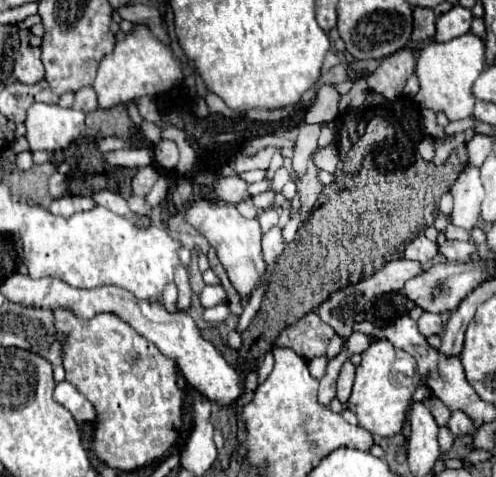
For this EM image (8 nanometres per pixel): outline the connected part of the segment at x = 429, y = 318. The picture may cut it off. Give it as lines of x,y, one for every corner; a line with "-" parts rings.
422,313
422,317
418,319
418,329
424,337
430,335
438,335
442,333
442,319
436,313

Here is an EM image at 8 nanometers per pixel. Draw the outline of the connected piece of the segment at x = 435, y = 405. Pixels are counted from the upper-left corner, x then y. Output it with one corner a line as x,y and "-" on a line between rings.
430,399
428,401
428,409
432,411
432,415
434,415
434,419
436,419
436,423
440,425
440,427
444,427
446,423
448,423
448,419
450,419
450,411
448,411
448,407
444,405
444,403
440,403
438,399

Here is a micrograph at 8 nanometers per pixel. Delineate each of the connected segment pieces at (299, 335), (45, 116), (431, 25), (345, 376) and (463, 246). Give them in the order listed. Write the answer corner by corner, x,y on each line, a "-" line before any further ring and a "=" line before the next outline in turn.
316,313
302,317
298,323
286,327
274,341
274,347
290,347
302,359
310,361
314,357
326,355
326,347
334,337
334,329
320,321
=
34,103
28,109
28,117
26,117
26,139
30,143
32,151
58,151
58,149
66,149
74,139
78,139
82,135
82,131
86,129
86,121
84,121
84,111
76,111
72,107
64,109
60,105
48,105
48,103
=
416,7
414,9
414,31
412,41
430,41
436,35
436,15
432,9
=
348,361
344,363
344,367
340,369
340,375
338,375
338,391
336,391
336,397
342,405
348,403
348,397
350,397
350,391
352,391
352,383
354,383
354,363
=
446,241
438,247
438,253
444,255
448,261
468,261
476,253
476,245
464,241

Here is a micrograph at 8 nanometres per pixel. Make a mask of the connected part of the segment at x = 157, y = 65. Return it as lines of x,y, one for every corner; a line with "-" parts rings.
136,23
132,33
128,33
122,41
116,43
114,53
106,55
100,61
94,89
98,93
100,107
108,109
120,103
128,103
136,97
166,93
172,87
180,85
182,81
184,81
182,67
172,55
172,49
164,41
160,41
146,25

